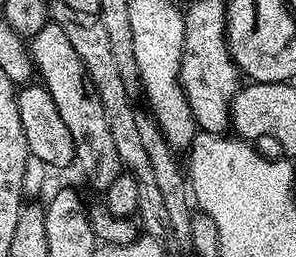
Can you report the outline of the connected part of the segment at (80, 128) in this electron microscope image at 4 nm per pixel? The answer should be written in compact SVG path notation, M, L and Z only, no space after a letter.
M50 20L41 28L41 32L30 35L29 49L38 81L46 86L49 96L53 96L57 103L57 112L61 112L63 123L73 135L74 165L79 166L80 172L99 192L106 192L109 184L117 180L124 165L113 145L109 123L105 121L105 108L101 108L101 96L97 96L97 88L93 88L93 80L89 80L89 72L85 64L81 64L81 56L77 56L73 44L69 44L69 36L65 36L63 29Z

